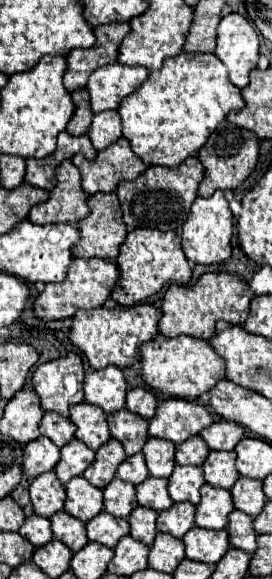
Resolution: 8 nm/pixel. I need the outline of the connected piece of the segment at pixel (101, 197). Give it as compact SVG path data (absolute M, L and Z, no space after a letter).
M98 192L88 198L88 208L90 214L78 222L80 240L78 246L74 246L74 256L114 260L122 240L126 238L126 224L122 222L120 202L114 192Z

